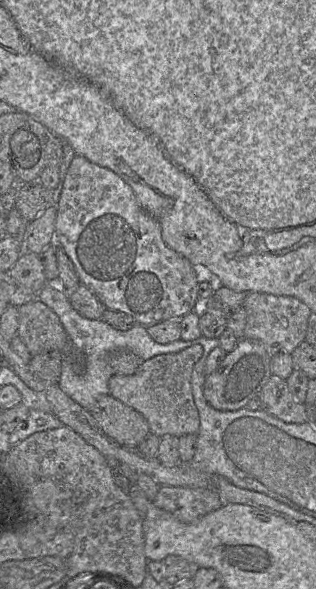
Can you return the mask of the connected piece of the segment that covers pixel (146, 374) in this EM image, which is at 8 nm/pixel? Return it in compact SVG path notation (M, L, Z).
M195 344L178 353L160 354L145 360L131 375L113 375L109 379L109 394L141 413L151 433L160 438L168 435L197 435L200 417L194 402L191 377L194 365L202 354L202 346Z

